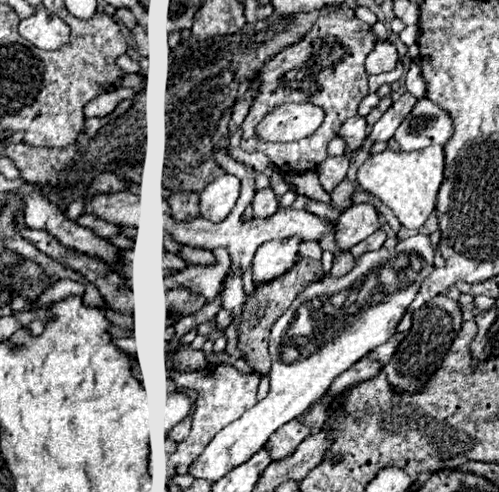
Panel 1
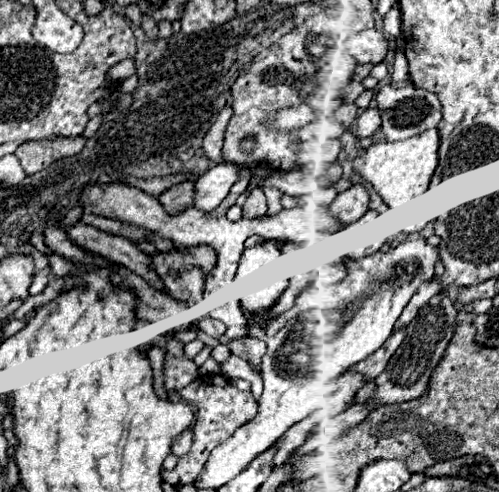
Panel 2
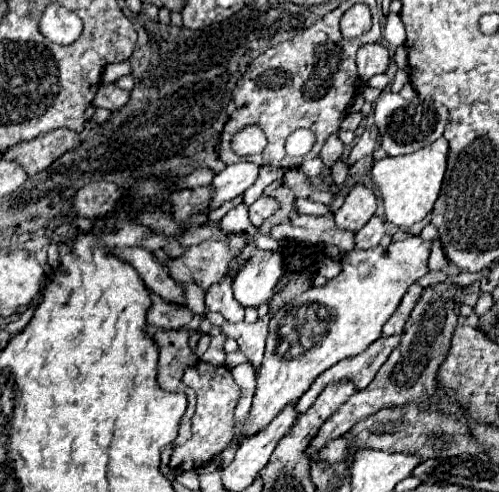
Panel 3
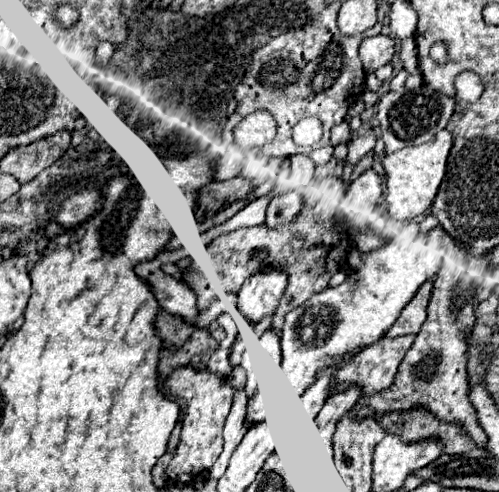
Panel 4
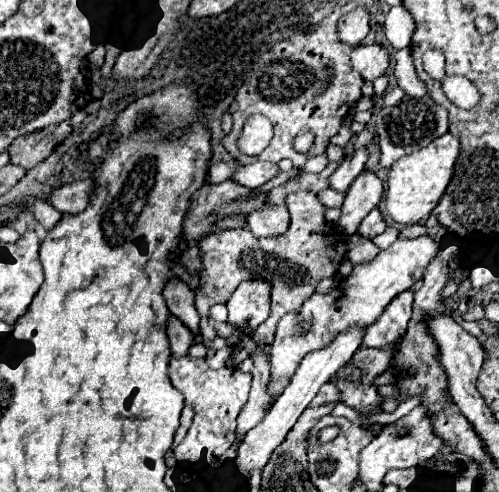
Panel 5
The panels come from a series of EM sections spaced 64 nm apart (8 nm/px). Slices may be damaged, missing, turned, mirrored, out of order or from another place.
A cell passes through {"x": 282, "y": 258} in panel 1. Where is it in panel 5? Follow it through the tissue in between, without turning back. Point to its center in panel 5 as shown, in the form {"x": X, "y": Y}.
{"x": 250, "y": 305}

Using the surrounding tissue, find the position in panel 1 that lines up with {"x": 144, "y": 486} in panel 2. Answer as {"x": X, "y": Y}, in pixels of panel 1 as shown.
{"x": 135, "y": 473}

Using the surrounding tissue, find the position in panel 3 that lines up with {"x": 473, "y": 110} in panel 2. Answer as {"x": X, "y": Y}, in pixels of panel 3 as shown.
{"x": 476, "y": 122}

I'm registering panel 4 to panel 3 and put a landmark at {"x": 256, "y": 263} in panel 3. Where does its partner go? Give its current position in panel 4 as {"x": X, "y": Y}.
{"x": 267, "y": 262}

